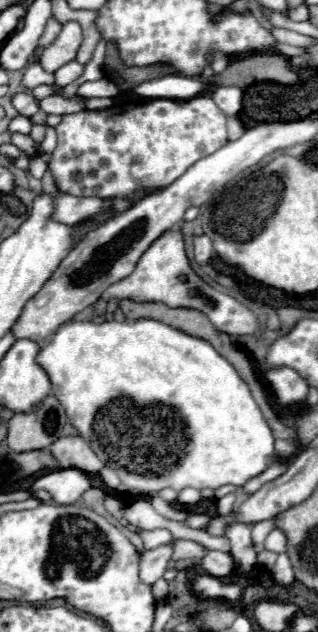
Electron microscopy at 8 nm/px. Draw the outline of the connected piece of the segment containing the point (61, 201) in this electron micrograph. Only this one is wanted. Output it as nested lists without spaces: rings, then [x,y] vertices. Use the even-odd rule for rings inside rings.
[[[50,170],[46,172],[46,176],[42,178],[42,186],[44,192],[50,194],[52,198],[52,220],[60,222],[60,224],[78,224],[80,220],[86,218],[96,218],[96,220],[106,220],[110,216],[108,212],[108,204],[100,198],[76,198],[70,194],[64,194],[62,190],[56,188]]]

